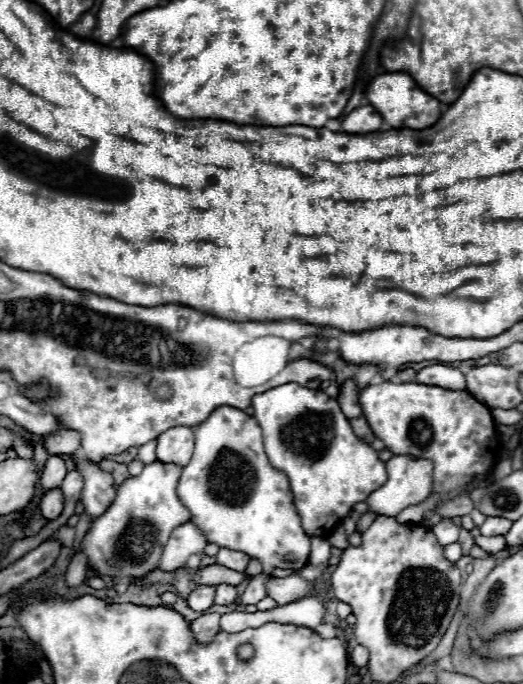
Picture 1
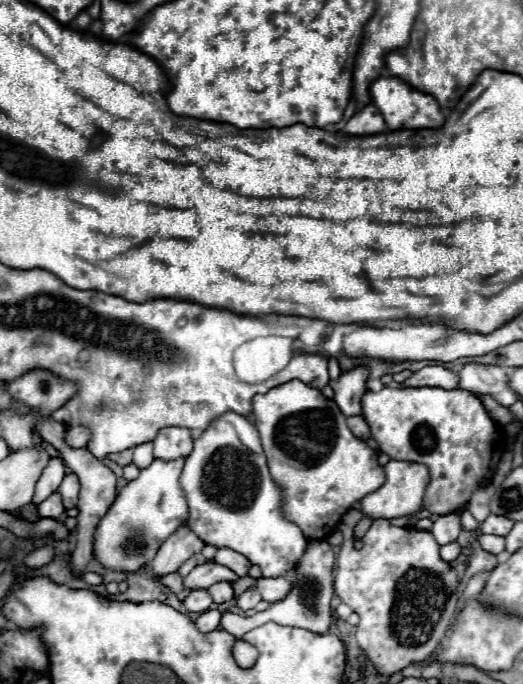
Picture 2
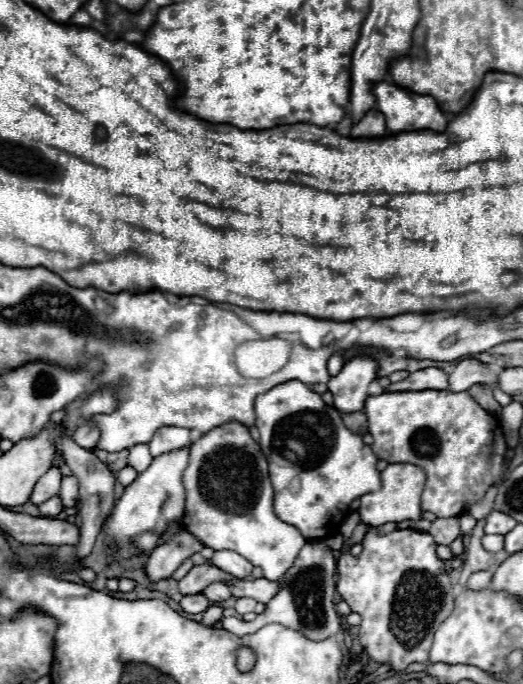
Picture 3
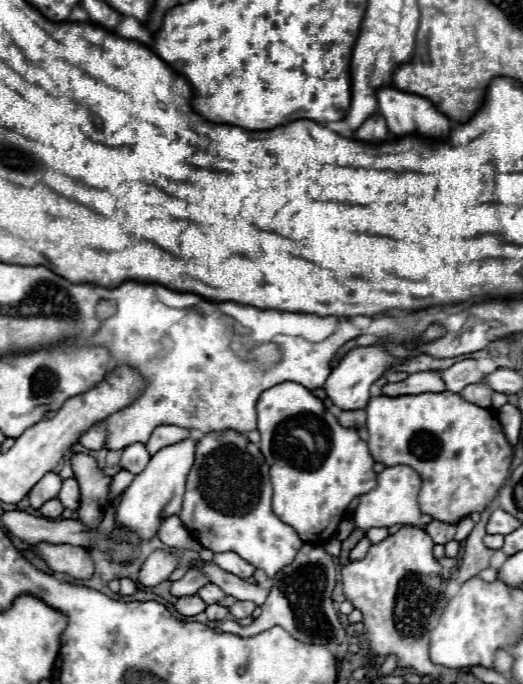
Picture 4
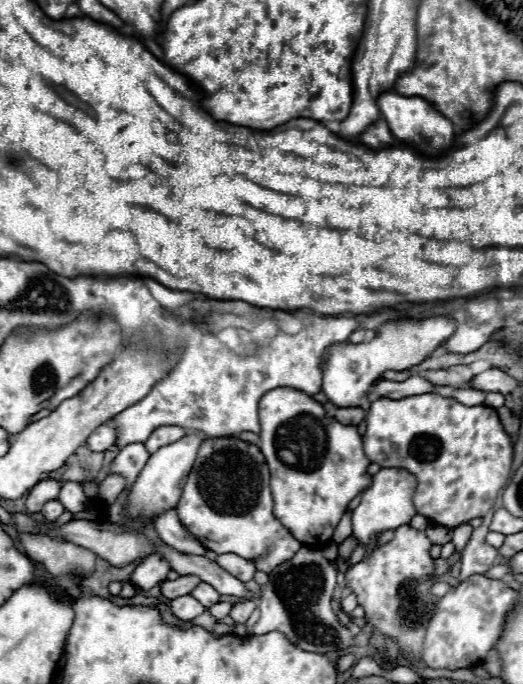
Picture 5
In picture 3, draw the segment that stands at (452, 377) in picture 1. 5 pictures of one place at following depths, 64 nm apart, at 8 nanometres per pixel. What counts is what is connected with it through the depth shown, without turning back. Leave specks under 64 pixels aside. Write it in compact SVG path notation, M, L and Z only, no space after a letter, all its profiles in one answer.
M424 368L418 372L412 372L406 380L390 384L388 392L406 392L406 390L446 390L448 374L440 368Z

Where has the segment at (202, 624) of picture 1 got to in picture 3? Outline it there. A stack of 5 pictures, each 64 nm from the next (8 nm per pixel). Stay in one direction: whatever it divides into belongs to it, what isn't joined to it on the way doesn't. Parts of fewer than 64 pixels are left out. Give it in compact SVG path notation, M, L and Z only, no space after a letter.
M210 606L210 610L206 610L206 614L204 614L204 618L202 618L200 624L208 626L208 628L216 626L216 624L222 620L222 612L224 612L224 610L222 610L220 606Z

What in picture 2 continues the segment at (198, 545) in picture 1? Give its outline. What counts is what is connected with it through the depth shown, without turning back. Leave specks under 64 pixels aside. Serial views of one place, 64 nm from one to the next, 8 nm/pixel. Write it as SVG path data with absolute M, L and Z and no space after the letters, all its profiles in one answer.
M184 524L180 526L156 552L150 568L158 576L166 576L176 572L190 556L202 552L206 544Z

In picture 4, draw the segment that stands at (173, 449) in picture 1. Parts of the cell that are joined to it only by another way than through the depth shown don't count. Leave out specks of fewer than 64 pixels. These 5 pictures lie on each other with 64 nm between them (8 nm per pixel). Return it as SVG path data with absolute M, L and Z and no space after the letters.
M158 426L152 432L150 440L146 442L146 448L154 456L158 450L162 450L166 446L172 446L172 444L178 444L178 442L182 442L186 438L188 438L188 430L186 428L178 428L178 426Z

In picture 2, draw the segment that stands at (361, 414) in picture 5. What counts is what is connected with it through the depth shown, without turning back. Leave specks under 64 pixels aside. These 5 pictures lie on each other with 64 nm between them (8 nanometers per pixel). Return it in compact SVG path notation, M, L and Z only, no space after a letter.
M350 416L350 418L346 418L346 422L348 422L348 428L350 428L360 440L366 442L366 440L370 438L370 428L368 428L364 416Z

